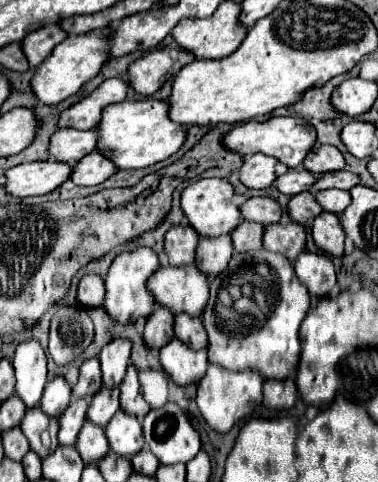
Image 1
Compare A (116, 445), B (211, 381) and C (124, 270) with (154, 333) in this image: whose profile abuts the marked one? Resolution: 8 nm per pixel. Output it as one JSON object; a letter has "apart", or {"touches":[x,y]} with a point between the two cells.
{"A":"apart","B":"apart","C":{"touches":[151,311]}}

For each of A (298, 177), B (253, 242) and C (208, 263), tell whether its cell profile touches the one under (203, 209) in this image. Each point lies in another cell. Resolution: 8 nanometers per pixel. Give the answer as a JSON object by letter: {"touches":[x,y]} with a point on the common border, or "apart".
{"A":"apart","B":{"touches":[235,227]},"C":{"touches":[216,236]}}

